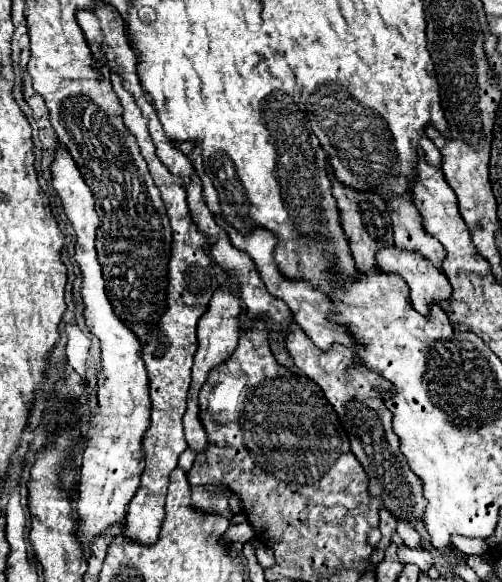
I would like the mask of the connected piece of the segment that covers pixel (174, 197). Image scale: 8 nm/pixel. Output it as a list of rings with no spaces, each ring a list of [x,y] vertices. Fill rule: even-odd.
[[[111,74],[113,90],[123,104],[123,122],[131,130],[131,134],[137,138],[141,156],[145,158],[149,172],[153,176],[155,186],[159,188],[165,210],[173,228],[173,244],[171,244],[171,258],[169,258],[169,286],[167,286],[167,310],[161,316],[155,330],[147,336],[147,342],[143,342],[143,360],[149,374],[149,394],[151,394],[151,428],[147,430],[147,436],[143,440],[145,448],[145,470],[141,474],[141,484],[135,494],[135,498],[129,502],[127,510],[127,528],[123,532],[123,538],[141,542],[141,544],[155,544],[159,538],[161,522],[165,516],[165,494],[169,486],[169,474],[177,468],[177,460],[183,450],[187,450],[187,442],[183,436],[183,424],[181,418],[185,414],[185,398],[191,384],[191,366],[193,356],[197,352],[197,320],[203,316],[203,310],[207,310],[207,304],[219,286],[219,270],[213,264],[213,258],[207,254],[205,248],[215,242],[215,238],[203,236],[199,228],[195,226],[189,206],[187,206],[187,182],[191,182],[187,176],[179,178],[173,176],[167,166],[161,164],[161,160],[155,154],[153,140],[147,130],[147,120],[141,116],[141,110],[137,108],[133,96],[121,86],[121,76]]]

